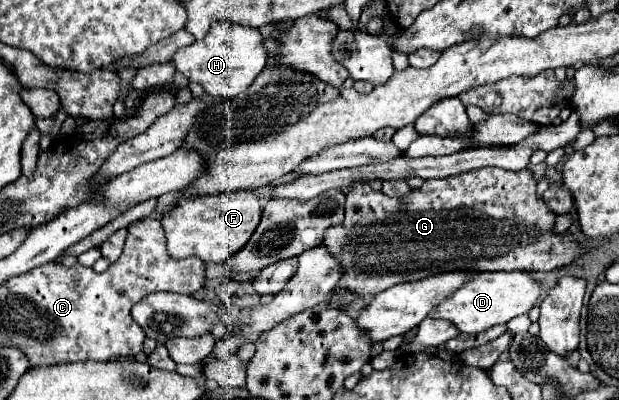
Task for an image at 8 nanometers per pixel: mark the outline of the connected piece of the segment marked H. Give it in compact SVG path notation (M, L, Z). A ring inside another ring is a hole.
M231 21L213 23L207 37L195 41L173 55L173 65L189 81L197 81L215 99L229 99L241 95L263 71L267 63L267 51L263 47L263 37L257 29L245 27Z

